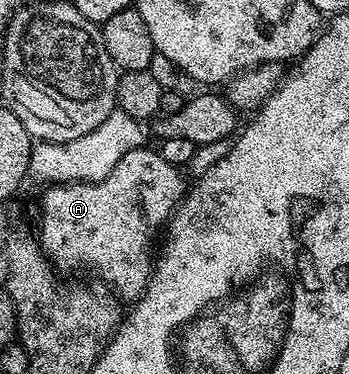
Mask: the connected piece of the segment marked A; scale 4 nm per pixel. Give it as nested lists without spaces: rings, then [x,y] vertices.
[[[143,146],[128,150],[116,162],[116,170],[97,184],[47,187],[38,208],[42,229],[36,232],[46,259],[63,273],[87,268],[111,284],[123,301],[137,300],[150,281],[156,241],[188,191],[187,177],[178,172],[175,165],[164,162],[161,151]]]

